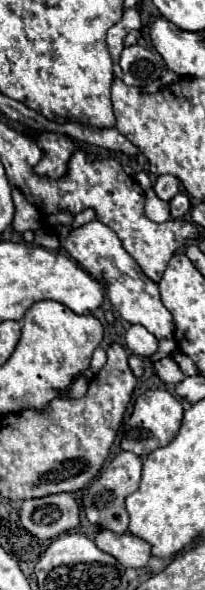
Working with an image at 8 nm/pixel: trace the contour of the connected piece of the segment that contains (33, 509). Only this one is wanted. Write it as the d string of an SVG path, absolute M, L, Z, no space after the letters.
M49 494L23 500L21 524L39 540L49 540L79 526L79 506L71 494Z

